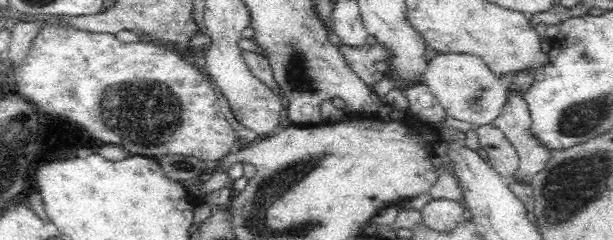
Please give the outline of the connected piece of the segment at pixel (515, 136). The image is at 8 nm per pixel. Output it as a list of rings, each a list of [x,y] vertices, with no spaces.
[[[510,91],[506,105],[492,124],[502,130],[505,138],[515,146],[520,158],[520,168],[512,179],[518,183],[530,184],[531,178],[546,167],[551,151],[538,144],[531,134],[531,117],[523,94]]]

